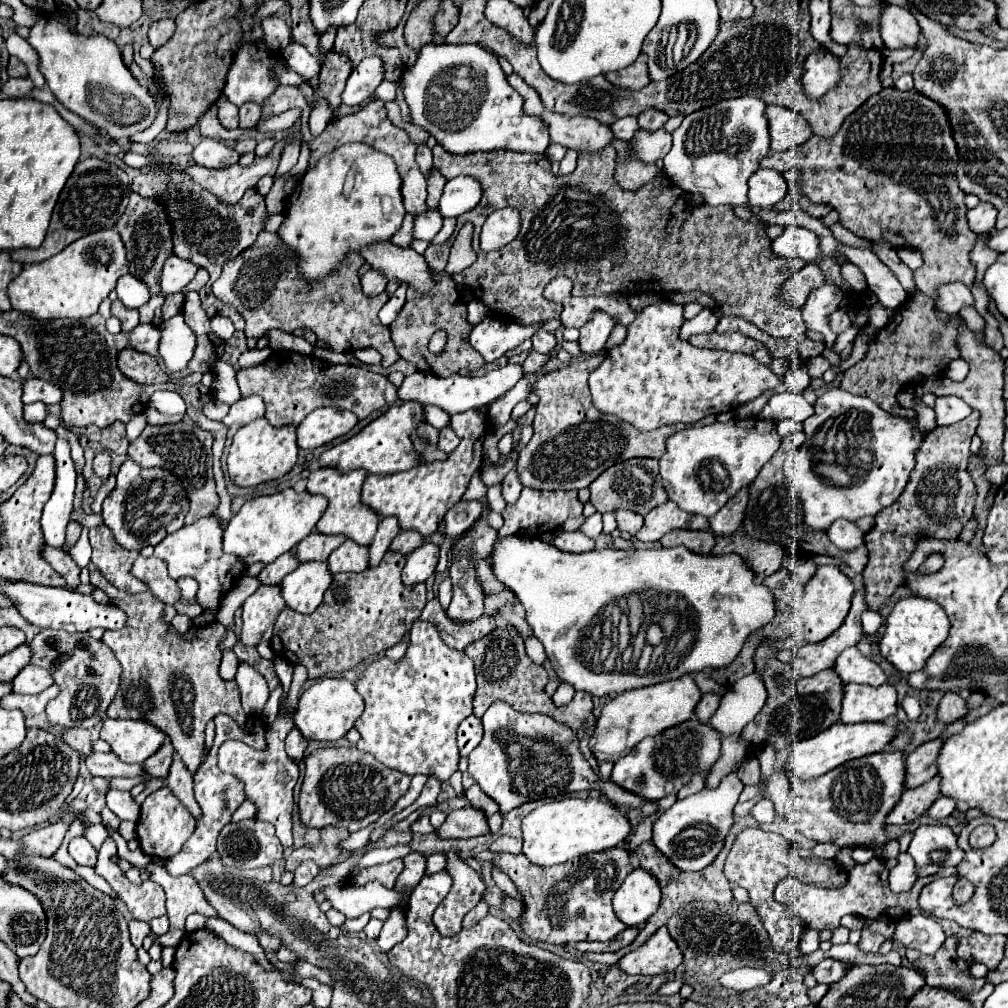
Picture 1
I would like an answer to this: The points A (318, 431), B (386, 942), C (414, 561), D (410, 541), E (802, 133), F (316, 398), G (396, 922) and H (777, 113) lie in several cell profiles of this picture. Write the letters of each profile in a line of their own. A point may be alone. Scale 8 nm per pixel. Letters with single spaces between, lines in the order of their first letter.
A
B G
C
D
E H
F

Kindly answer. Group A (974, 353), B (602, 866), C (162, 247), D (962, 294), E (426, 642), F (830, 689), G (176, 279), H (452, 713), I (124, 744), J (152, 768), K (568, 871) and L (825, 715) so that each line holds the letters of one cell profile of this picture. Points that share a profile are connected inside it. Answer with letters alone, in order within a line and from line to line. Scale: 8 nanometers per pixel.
A
B K
C
D
E H
F L
G
I
J

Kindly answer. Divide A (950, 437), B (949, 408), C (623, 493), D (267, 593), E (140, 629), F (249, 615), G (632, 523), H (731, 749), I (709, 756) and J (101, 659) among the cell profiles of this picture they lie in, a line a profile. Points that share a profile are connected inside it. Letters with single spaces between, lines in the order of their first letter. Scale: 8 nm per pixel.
A
B
C
D F
E
G
H
I
J

